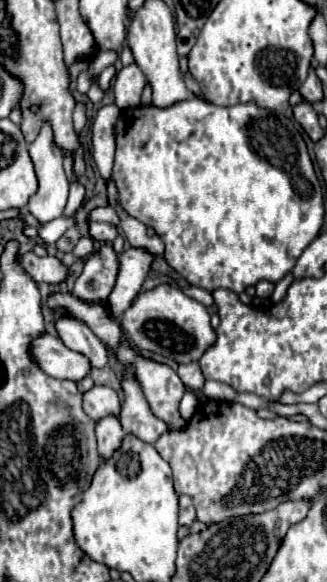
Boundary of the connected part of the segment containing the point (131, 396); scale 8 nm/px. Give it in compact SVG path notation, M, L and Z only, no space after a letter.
M126 370L124 378L122 378L122 392L124 392L124 402L122 402L122 412L120 418L128 420L124 424L128 434L134 434L136 438L140 438L142 442L154 444L164 432L168 432L168 424L160 418L156 418L150 408L148 402L144 400L140 382L136 380L134 372Z

